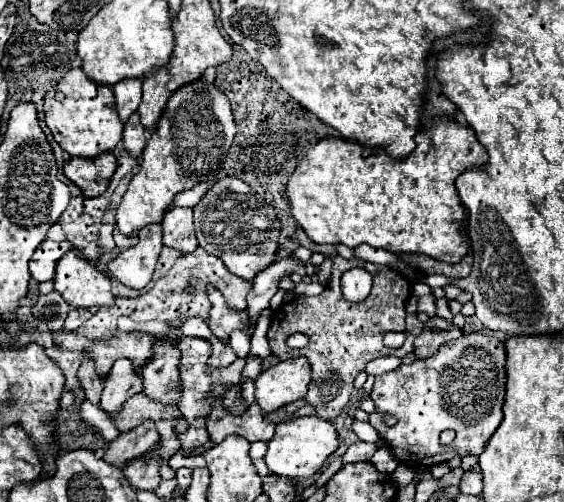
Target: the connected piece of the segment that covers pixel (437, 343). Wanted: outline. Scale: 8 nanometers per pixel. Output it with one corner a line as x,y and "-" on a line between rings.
424,328
422,334
414,340
414,354
416,358
430,358
432,354
436,354
436,350
448,342
448,340
456,340
460,338
464,332
458,328
452,328
450,332
442,332
442,330
428,330

